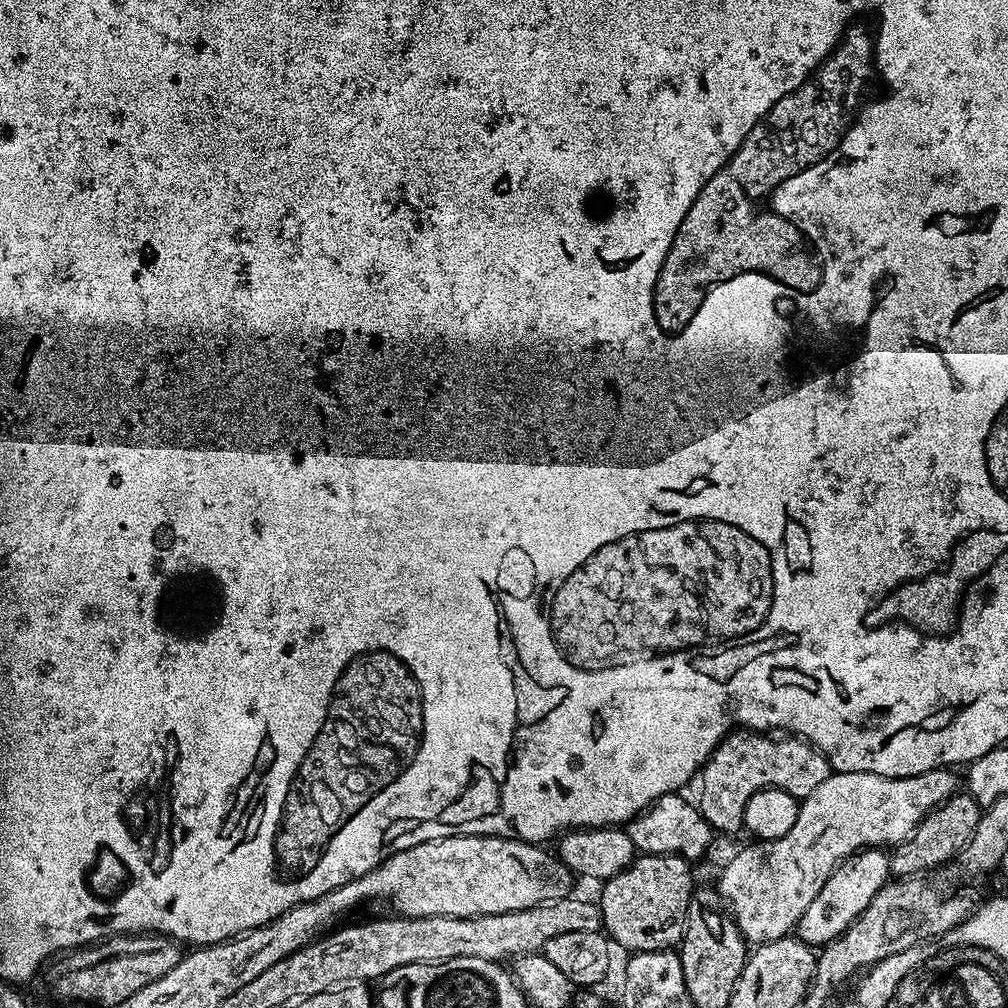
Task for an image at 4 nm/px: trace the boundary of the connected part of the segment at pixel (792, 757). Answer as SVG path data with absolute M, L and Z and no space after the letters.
M751 730L729 732L699 773L698 807L708 825L717 833L736 832L745 827L748 804L761 788L782 788L799 802L814 794L814 790L818 790L833 771L828 759L799 736Z

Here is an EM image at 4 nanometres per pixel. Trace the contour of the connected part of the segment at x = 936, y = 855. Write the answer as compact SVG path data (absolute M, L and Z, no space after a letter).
M957 791L955 796L951 796L944 804L928 814L928 817L916 827L912 837L891 849L888 858L889 873L896 878L932 874L935 868L950 863L955 856L957 859L970 842L970 837L974 835L981 815L982 809L977 800L969 796L967 791Z

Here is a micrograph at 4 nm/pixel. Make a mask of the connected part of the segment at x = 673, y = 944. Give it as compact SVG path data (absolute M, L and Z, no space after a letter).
M669 852L653 856L640 854L626 871L614 874L610 879L603 881L601 888L604 889L601 890L600 897L598 897L600 919L603 931L610 937L611 943L621 944L626 950L625 953L628 954L675 949L684 939L688 907L694 895L692 868L693 865L689 861Z

